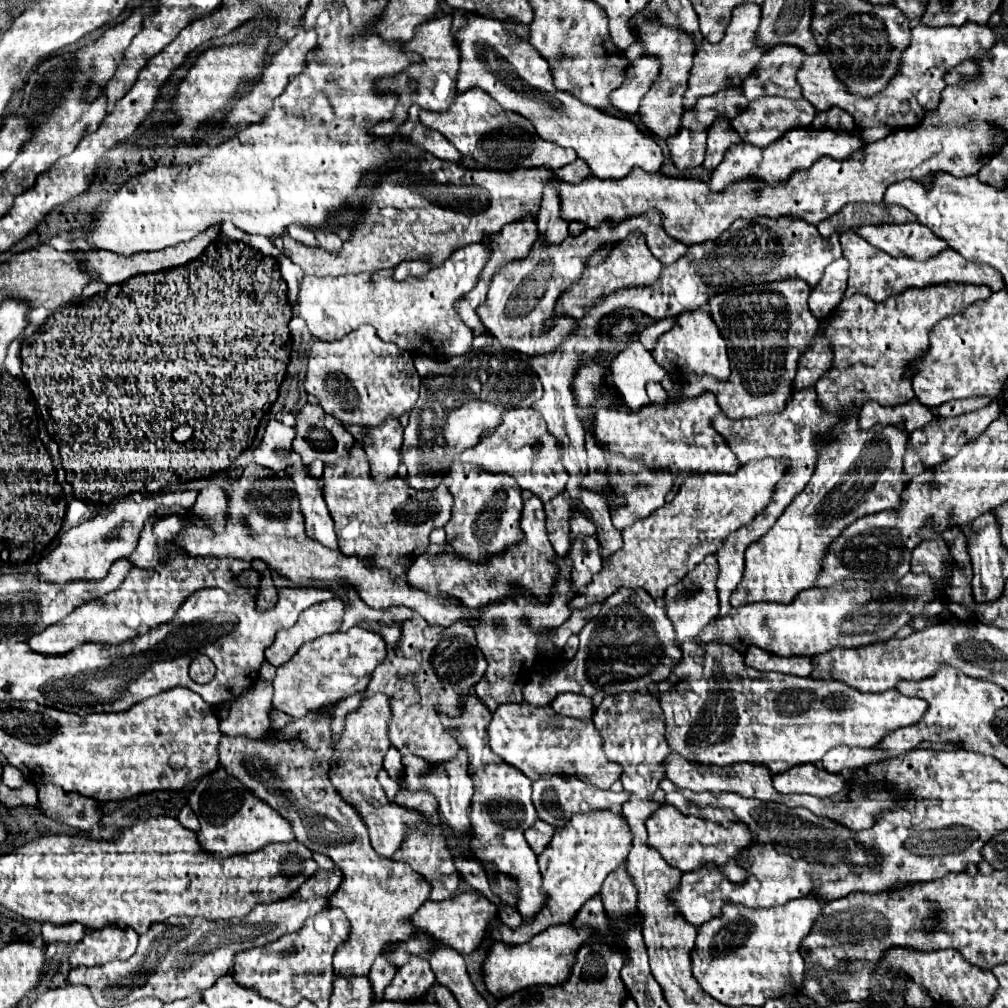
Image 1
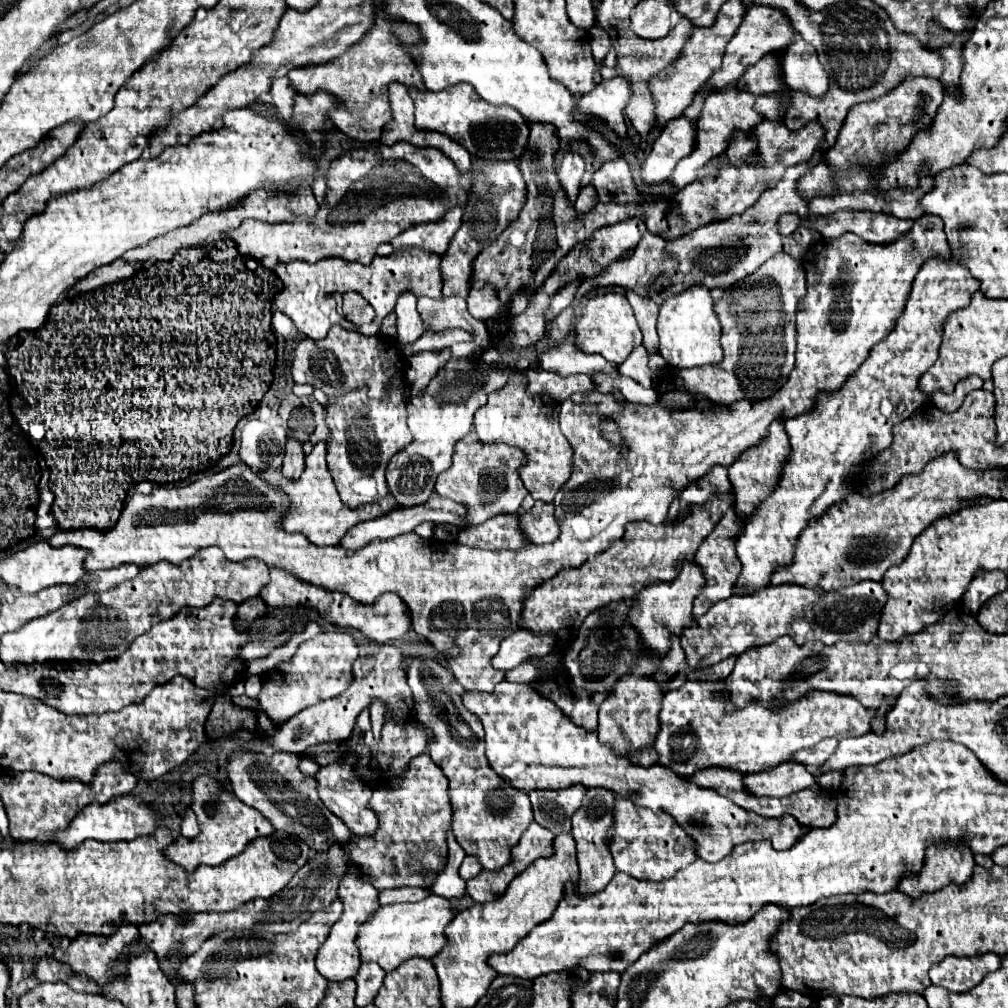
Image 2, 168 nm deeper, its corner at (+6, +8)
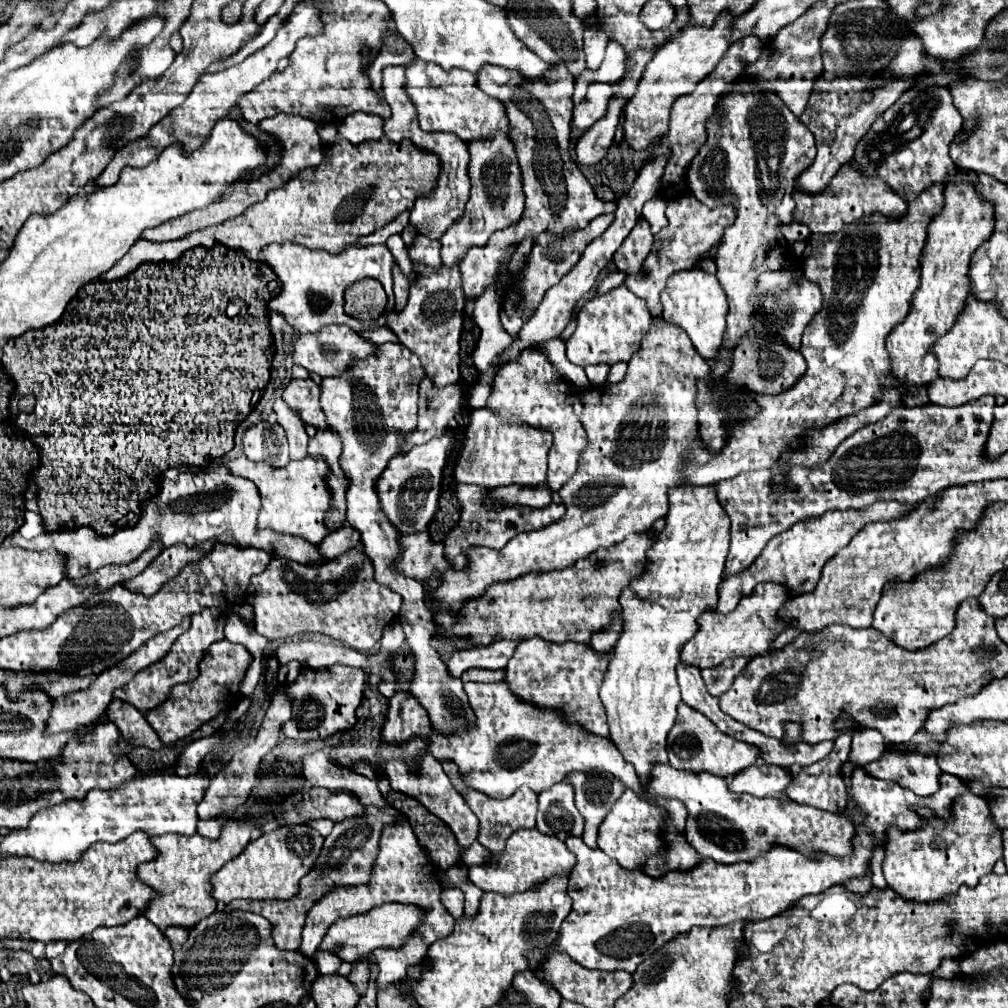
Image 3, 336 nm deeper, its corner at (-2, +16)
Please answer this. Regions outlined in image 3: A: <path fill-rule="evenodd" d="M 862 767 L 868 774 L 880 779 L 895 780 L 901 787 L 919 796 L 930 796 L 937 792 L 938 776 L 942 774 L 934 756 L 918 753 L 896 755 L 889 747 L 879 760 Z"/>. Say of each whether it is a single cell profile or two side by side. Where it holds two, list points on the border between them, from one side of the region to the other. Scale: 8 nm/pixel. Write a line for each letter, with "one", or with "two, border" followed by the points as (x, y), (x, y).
A: one

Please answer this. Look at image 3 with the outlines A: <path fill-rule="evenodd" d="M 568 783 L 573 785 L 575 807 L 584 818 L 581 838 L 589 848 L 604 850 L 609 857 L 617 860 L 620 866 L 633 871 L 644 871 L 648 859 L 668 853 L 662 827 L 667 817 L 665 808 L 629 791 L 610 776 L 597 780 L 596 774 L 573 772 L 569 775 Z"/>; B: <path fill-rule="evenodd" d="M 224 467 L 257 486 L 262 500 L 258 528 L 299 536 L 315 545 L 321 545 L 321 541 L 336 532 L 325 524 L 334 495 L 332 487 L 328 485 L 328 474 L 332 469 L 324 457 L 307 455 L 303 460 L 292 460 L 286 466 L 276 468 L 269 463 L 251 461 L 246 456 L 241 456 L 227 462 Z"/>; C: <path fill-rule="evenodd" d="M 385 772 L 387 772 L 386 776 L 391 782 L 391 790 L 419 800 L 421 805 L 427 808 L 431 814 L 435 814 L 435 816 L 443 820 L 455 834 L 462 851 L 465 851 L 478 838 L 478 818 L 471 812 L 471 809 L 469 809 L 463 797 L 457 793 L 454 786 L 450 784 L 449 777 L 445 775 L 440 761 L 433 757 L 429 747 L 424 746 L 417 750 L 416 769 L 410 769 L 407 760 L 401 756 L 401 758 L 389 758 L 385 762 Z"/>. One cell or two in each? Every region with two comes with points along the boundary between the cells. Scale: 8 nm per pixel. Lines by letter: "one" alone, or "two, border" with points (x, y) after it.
A: two, border (626, 789), (616, 799), (616, 802), (600, 823), (596, 839), (599, 848)
B: one
C: one

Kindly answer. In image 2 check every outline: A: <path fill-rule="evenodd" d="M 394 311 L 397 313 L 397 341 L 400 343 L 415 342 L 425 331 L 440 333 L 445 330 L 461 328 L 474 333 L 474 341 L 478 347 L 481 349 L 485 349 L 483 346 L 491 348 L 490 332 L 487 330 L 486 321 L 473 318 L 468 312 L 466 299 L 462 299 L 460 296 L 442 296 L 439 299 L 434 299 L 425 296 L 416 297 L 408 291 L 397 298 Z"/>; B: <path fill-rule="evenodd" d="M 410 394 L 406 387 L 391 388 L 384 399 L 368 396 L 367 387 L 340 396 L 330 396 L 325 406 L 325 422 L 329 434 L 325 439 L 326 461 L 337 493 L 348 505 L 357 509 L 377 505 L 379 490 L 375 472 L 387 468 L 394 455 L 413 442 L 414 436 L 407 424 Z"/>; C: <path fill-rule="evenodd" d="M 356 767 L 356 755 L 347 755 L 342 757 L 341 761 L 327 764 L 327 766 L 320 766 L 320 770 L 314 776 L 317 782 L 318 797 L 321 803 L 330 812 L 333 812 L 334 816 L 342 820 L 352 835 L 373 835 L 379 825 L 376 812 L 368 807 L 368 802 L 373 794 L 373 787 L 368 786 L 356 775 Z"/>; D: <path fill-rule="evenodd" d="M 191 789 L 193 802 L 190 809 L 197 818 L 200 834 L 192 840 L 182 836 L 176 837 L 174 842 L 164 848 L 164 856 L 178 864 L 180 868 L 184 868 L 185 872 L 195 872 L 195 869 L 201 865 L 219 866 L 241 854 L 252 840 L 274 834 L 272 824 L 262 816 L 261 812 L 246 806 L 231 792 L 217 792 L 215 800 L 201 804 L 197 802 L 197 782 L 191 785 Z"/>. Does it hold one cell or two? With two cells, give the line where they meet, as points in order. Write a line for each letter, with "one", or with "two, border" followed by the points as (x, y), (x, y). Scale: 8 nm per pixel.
A: two, border (418, 297), (415, 306), (416, 311), (422, 326), (426, 330)
B: one
C: one
D: one

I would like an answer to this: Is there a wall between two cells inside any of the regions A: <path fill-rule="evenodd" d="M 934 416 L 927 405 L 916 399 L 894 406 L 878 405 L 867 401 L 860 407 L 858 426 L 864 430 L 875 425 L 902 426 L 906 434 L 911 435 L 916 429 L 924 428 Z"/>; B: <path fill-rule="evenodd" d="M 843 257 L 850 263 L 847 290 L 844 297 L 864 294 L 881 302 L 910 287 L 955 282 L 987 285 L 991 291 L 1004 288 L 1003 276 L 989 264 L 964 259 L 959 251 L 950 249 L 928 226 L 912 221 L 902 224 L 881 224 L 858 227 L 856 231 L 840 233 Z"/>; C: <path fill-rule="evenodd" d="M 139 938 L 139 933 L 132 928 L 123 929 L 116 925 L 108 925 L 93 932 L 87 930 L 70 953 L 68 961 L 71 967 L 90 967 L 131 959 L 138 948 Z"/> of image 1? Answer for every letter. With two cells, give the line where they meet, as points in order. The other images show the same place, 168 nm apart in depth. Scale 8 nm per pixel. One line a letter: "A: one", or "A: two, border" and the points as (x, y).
A: one
B: two, border (855, 233), (881, 248), (888, 255), (895, 257), (926, 260), (943, 249), (949, 249)
C: one

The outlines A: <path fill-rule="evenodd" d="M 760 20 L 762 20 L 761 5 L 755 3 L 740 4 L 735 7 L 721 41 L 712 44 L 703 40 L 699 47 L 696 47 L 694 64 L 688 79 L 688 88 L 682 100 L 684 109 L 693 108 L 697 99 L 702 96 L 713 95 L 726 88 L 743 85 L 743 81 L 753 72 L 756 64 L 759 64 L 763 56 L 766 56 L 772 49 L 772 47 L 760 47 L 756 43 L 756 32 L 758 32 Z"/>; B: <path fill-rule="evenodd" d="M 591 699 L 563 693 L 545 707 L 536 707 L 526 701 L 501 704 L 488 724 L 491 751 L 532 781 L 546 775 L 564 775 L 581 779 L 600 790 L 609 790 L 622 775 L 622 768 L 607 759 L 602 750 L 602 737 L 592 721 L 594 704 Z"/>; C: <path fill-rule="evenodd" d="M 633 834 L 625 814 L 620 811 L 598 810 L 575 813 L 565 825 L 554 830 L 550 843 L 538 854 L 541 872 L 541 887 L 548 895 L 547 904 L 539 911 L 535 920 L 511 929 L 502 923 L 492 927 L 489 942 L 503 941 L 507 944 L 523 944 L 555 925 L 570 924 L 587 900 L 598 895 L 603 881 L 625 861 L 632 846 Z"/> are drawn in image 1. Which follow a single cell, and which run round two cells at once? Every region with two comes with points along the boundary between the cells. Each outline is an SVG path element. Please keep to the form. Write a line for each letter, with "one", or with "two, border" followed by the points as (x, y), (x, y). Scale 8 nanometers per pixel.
A: one
B: two, border (550, 705), (556, 713), (561, 715), (591, 720)
C: one

